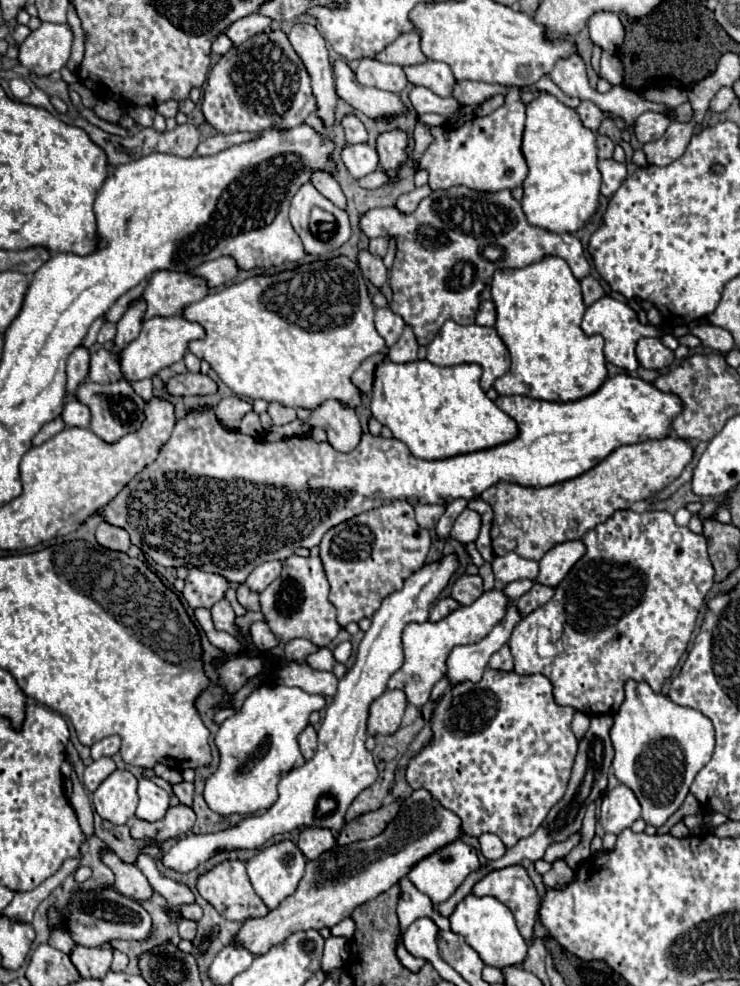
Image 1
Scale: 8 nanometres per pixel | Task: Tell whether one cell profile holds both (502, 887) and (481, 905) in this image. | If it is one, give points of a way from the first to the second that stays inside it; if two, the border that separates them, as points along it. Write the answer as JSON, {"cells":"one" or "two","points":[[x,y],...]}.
{"cells":"two","points":[[472,893],[475,896],[494,896],[494,899],[500,900],[505,904],[513,913],[521,936],[528,941]]}

